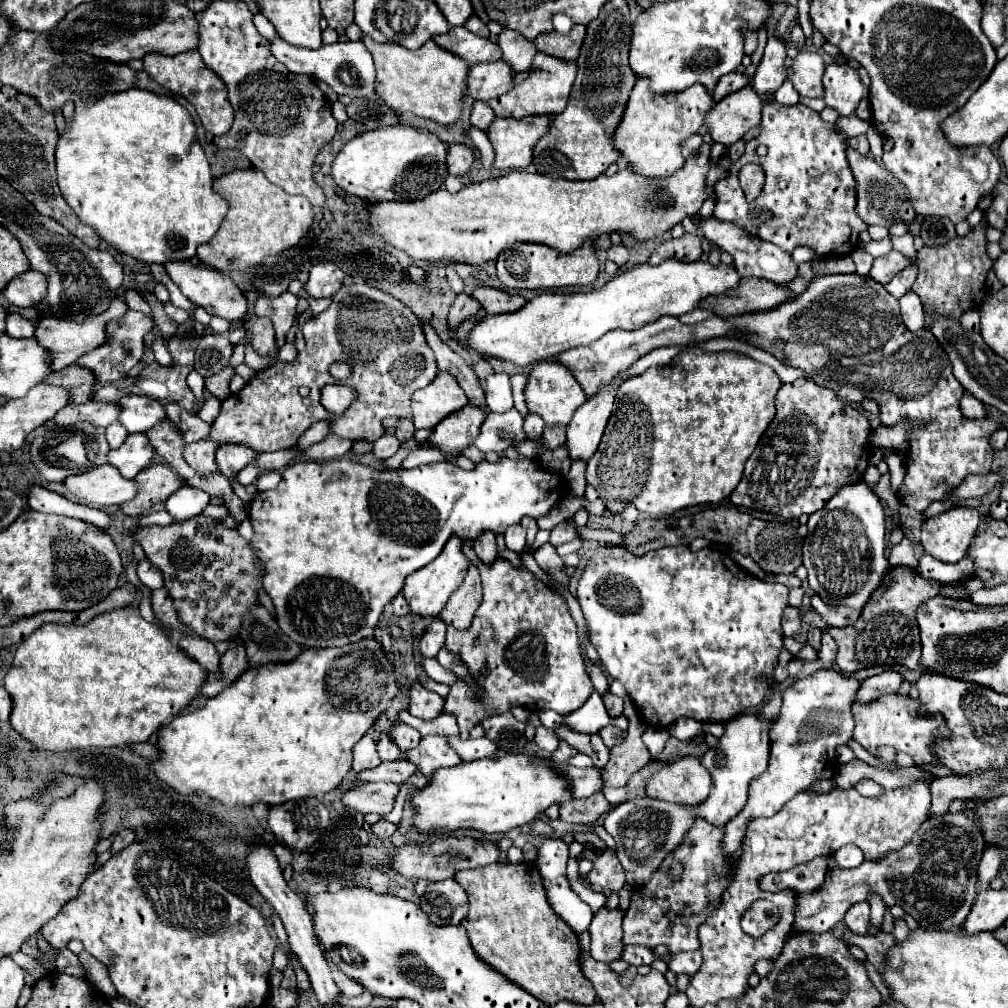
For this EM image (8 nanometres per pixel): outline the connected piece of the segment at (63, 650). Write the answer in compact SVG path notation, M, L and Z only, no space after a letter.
M131 605L131 607L123 607L123 609L115 609L115 611L97 615L87 623L45 623L41 625L37 631L33 631L29 637L25 637L19 643L15 651L15 667L7 671L3 679L3 687L9 691L11 701L13 701L9 723L23 739L27 739L39 751L73 751L73 749L85 749L85 747L113 747L113 745L131 745L131 743L147 741L149 735L157 731L157 727L161 727L169 717L173 717L179 709L183 709L191 699L197 697L197 691L203 685L203 681L205 681L205 669L197 661L187 657L175 643L171 643L157 625L147 623L139 615L139 607Z

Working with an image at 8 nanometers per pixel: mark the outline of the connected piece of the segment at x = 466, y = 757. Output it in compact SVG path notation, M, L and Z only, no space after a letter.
M451 737L449 739L451 747L461 755L463 761L475 761L475 759L483 759L483 757L491 757L497 753L497 747L487 739L487 737L481 737L481 739L463 739L461 737Z

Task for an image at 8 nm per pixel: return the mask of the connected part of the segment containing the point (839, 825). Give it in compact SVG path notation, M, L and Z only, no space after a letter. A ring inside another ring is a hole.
M917 781L915 785L883 791L877 797L863 797L857 789L839 789L835 787L827 795L813 795L807 791L797 793L777 815L753 819L747 827L747 835L743 839L743 853L737 861L737 873L733 875L733 885L729 885L721 909L705 921L699 929L703 965L691 977L687 987L689 1003L695 1007L703 1007L707 1003L717 1003L721 999L737 999L745 993L747 977L753 973L753 965L759 959L777 959L785 935L793 921L795 895L793 893L777 893L769 895L755 887L761 875L769 871L785 871L799 863L807 863L819 855L833 855L843 845L857 845L867 861L881 861L889 853L907 845L915 831L931 817L931 783ZM755 899L771 899L779 907L779 923L769 929L763 937L745 937L741 931L739 919L745 909Z

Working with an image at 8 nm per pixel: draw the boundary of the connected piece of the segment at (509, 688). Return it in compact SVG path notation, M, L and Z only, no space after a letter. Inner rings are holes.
M471 539L463 541L463 553L475 567L479 569L481 575L481 585L483 585L483 601L475 611L473 623L465 633L457 633L455 629L447 629L447 641L445 647L453 653L459 653L463 663L469 667L471 675L477 679L479 687L485 689L483 697L475 697L475 691L467 687L463 681L457 681L447 699L445 699L445 713L455 713L457 725L463 737L469 735L469 731L481 721L481 717L488 717L488 712L503 714L512 707L525 707L529 711L547 711L553 709L557 713L571 713L579 709L589 695L593 693L593 683L587 673L587 665L583 659L583 651L579 645L577 637L577 623L573 621L567 603L549 587L545 587L541 581L533 577L529 569L515 569L509 565L509 561L497 557L495 563L483 563L479 557L473 553ZM483 665L489 669L487 677L479 677L479 671Z

